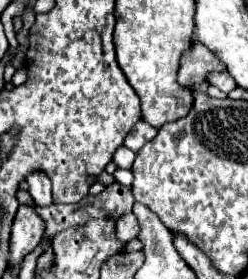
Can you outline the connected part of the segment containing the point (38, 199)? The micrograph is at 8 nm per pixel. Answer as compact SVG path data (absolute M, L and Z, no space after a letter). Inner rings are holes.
M32 173L30 177L26 177L26 181L30 185L30 195L34 199L34 205L44 207L52 203L52 185L44 173Z

